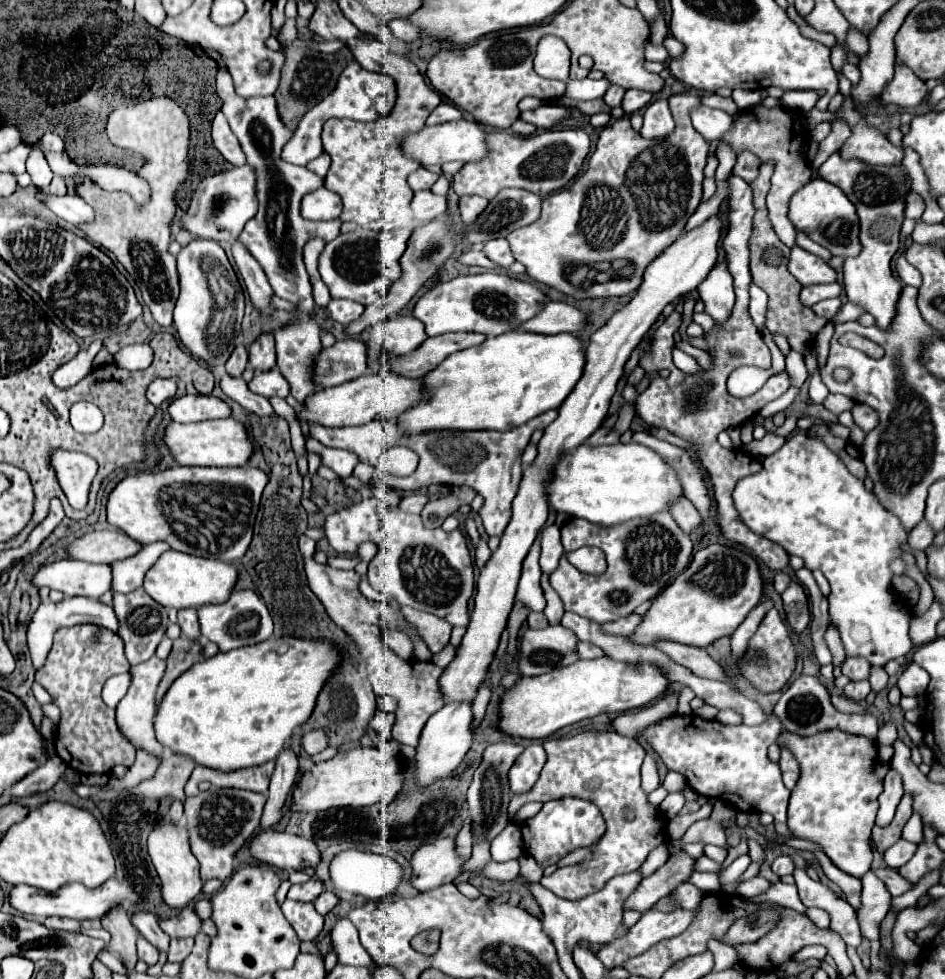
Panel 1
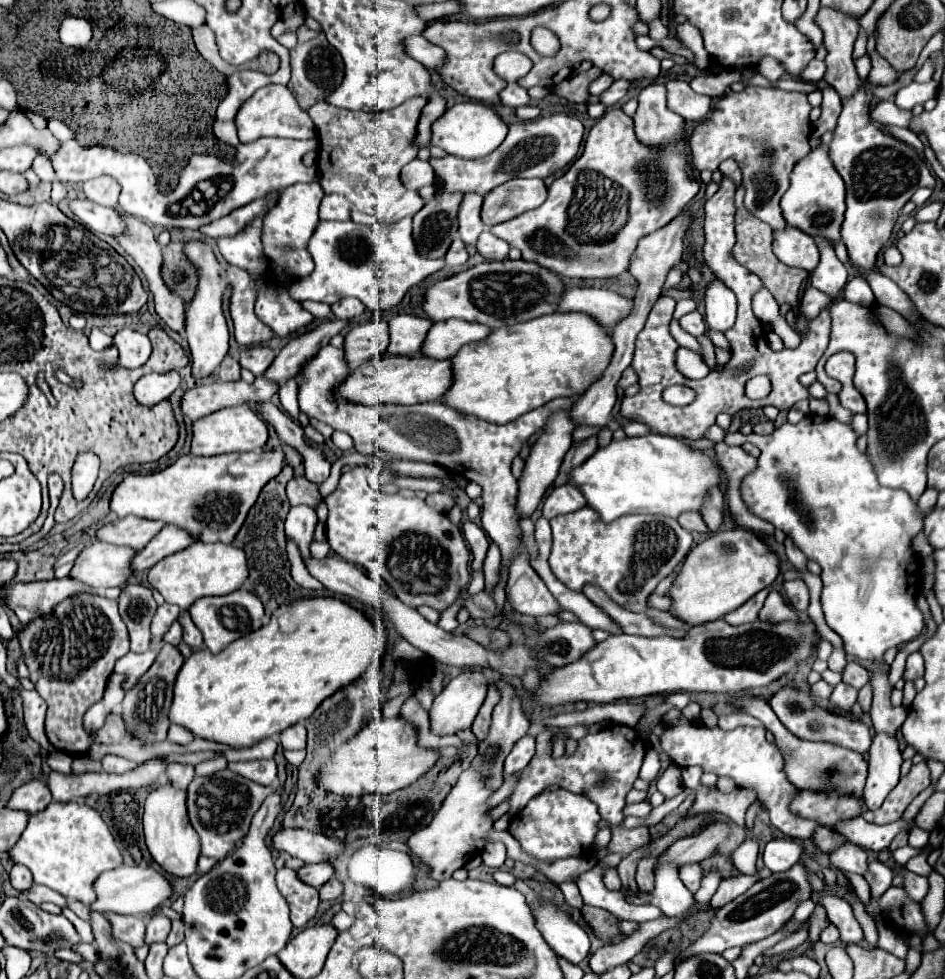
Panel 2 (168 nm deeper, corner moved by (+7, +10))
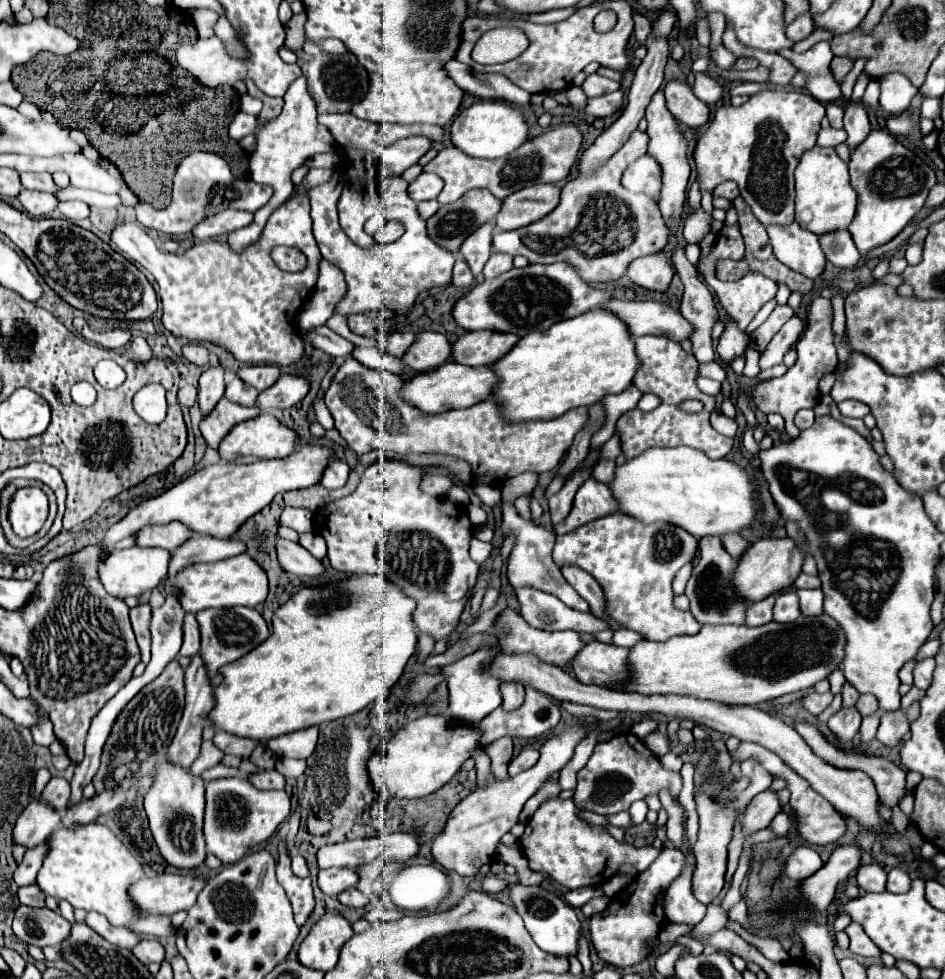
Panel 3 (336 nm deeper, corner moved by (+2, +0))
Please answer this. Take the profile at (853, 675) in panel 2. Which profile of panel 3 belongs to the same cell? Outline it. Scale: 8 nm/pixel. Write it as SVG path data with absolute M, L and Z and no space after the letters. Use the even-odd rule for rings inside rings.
M863 693L863 695L859 695L855 707L859 709L859 713L861 713L863 717L869 715L871 711L877 711L877 709L879 709L879 707L877 707L877 699L875 699L875 695L871 695L871 693Z

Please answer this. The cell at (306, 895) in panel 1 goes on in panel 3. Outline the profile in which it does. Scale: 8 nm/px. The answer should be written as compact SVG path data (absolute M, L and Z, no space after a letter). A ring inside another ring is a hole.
M331 867L331 869L319 871L319 875L317 875L319 889L329 897L337 897L341 891L345 891L349 887L355 887L357 881L359 881L359 877L353 869Z

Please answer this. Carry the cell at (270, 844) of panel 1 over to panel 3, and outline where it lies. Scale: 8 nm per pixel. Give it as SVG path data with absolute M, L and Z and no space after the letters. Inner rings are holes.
M391 833L371 839L355 839L343 843L323 845L317 851L319 869L329 867L357 867L375 859L383 861L407 861L419 851L419 843L413 833Z

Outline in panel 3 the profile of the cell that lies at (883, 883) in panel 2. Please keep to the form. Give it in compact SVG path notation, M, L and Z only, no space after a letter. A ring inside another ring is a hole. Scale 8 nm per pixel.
M895 867L887 873L887 891L889 893L907 893L909 885L911 885L911 877L903 869Z

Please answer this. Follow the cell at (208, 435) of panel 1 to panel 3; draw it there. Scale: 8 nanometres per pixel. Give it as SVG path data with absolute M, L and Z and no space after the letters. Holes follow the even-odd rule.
M265 411L265 413L257 415L255 419L249 419L245 423L237 423L223 437L223 443L219 443L217 453L219 453L221 461L235 461L237 457L243 457L243 455L253 455L259 459L279 459L279 457L291 455L295 449L299 449L299 439L297 439L295 431L281 425L273 413Z

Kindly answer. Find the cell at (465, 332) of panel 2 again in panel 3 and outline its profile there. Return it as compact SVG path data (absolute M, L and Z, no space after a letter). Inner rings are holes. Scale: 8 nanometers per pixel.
M467 331L451 345L451 357L457 363L479 367L491 365L503 357L517 341L517 335L503 335L495 331Z

